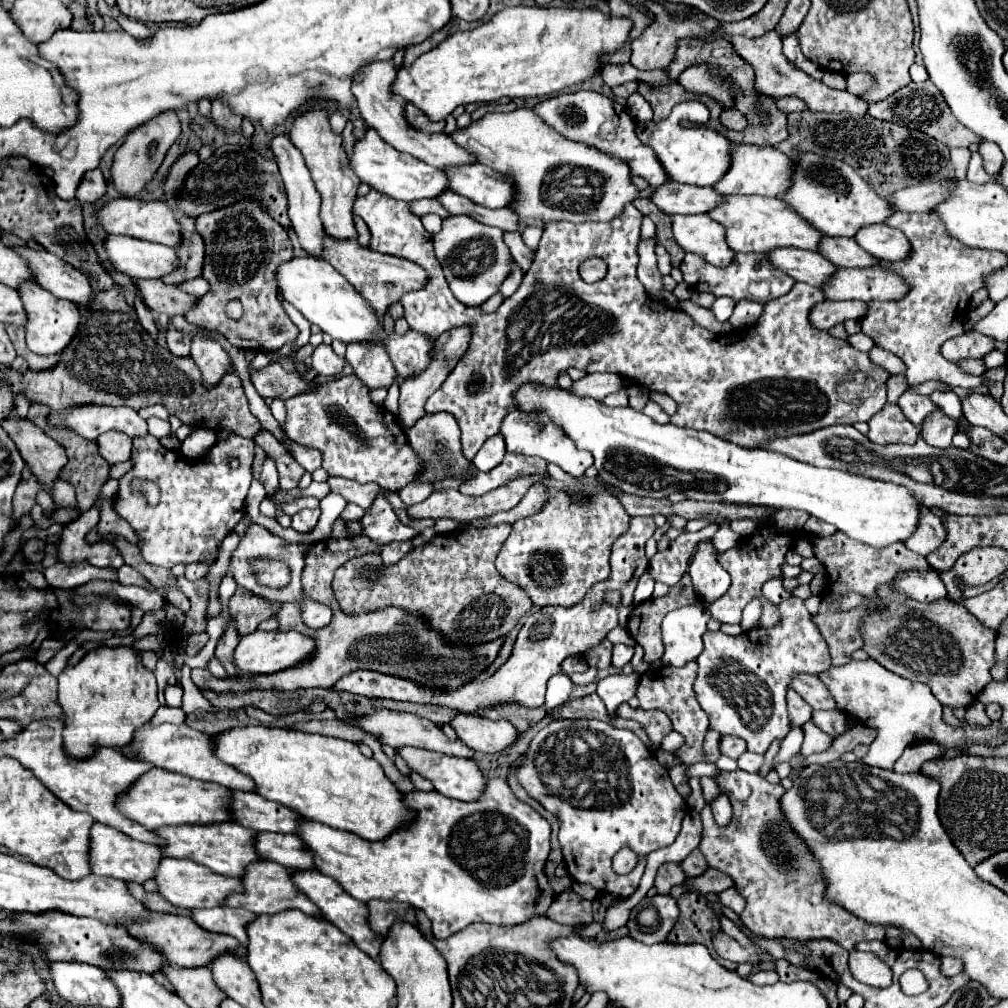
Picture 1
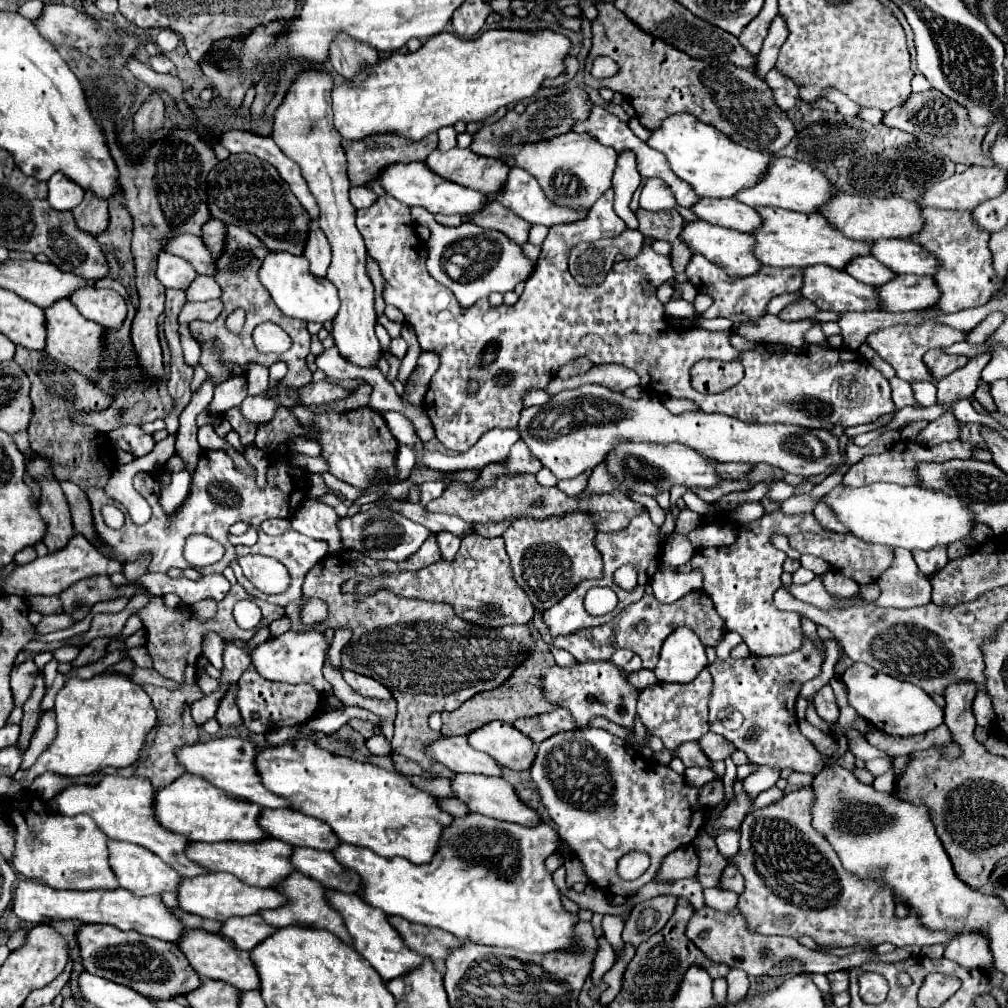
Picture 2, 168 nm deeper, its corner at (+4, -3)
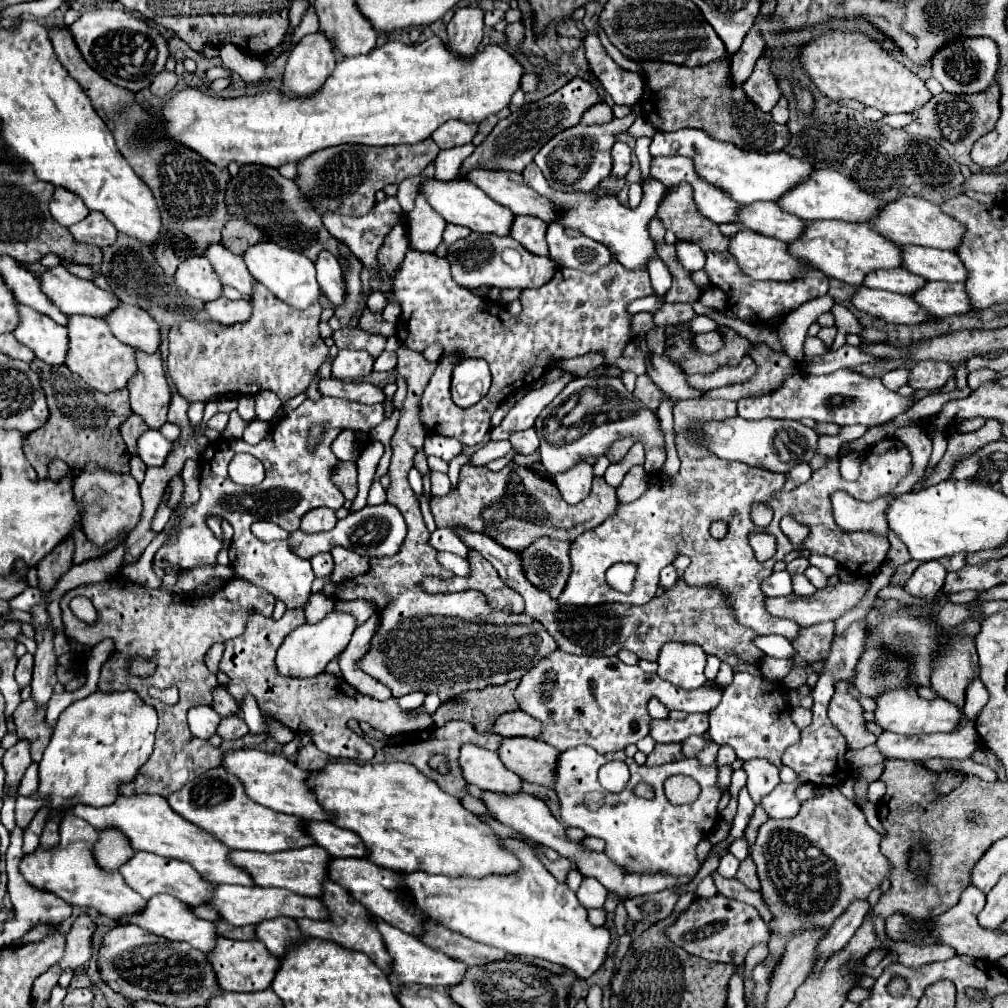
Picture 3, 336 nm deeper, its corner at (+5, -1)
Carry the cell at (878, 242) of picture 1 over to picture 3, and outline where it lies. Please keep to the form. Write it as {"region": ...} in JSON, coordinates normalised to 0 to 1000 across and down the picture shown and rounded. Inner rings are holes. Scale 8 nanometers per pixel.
{"region":[[[893,244],[895,264],[901,270],[915,274],[917,278],[935,278],[935,280],[956,280],[958,266],[946,250],[915,246],[915,244]]]}

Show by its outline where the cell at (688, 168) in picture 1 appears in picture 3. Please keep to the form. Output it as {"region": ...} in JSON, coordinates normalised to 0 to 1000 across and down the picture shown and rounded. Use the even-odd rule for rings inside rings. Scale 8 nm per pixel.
{"region":[[[675,127],[673,131],[651,131],[645,145],[647,155],[681,155],[688,159],[688,169],[692,177],[704,181],[706,185],[724,192],[732,202],[744,202],[750,198],[772,198],[778,190],[800,179],[806,171],[806,165],[798,159],[792,159],[778,149],[754,153],[740,151],[728,143],[708,139],[694,127]]]}

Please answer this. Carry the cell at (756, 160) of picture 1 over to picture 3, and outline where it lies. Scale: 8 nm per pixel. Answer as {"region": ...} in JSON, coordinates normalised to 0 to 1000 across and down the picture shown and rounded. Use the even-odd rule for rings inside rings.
{"region":[[[808,169],[796,183],[788,185],[780,194],[772,196],[770,202],[780,210],[790,212],[798,218],[837,218],[837,220],[859,220],[875,204],[873,198],[859,194],[845,179],[827,169]]]}

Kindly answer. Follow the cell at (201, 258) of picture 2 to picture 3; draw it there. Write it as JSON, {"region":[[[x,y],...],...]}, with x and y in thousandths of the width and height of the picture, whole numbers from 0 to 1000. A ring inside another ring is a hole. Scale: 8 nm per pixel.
{"region":[[[208,242],[208,246],[204,246],[204,250],[200,254],[204,254],[204,258],[208,258],[212,270],[216,272],[220,282],[234,286],[242,296],[246,296],[250,292],[252,276],[248,274],[240,254],[226,250],[220,242]]]}

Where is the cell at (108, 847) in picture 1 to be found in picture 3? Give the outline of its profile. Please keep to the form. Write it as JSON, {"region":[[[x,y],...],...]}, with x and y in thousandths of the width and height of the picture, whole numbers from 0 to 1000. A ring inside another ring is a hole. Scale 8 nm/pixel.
{"region":[[[133,845],[133,849],[125,857],[121,857],[119,867],[123,869],[125,877],[131,883],[135,883],[143,893],[147,893],[153,887],[165,885],[188,899],[198,899],[206,893],[206,887],[210,881],[210,877],[202,875],[198,871],[198,867],[188,857],[179,855],[179,853],[171,853],[171,851],[165,853],[165,851],[161,851],[157,847],[149,847],[149,845]]]}

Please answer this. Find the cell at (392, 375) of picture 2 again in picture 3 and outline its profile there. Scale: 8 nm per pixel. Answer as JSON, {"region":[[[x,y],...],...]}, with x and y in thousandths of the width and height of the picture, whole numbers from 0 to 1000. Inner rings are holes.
{"region":[[[421,489],[419,490],[416,498],[417,498],[417,505],[418,505],[423,523],[425,524],[425,527],[429,529],[434,525],[434,522],[427,506],[426,496]]]}

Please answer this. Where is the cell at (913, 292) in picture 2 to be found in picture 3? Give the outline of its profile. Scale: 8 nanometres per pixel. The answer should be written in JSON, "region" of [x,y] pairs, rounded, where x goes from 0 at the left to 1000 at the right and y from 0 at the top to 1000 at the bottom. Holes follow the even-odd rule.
{"region":[[[919,280],[919,286],[907,292],[905,298],[911,298],[915,306],[919,306],[925,313],[931,313],[931,315],[964,310],[964,304],[960,300],[960,294],[954,282]]]}

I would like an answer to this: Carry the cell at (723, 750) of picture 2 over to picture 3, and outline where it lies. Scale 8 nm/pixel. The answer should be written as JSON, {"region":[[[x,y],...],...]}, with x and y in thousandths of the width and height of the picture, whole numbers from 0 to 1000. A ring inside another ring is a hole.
{"region":[[[685,730],[677,736],[677,746],[679,746],[679,750],[688,752],[696,742],[700,742],[700,738],[702,738],[702,734],[698,730]]]}

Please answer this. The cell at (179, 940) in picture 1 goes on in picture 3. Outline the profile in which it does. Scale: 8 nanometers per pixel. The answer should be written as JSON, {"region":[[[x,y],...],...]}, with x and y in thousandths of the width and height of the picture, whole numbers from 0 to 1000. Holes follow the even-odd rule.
{"region":[[[222,929],[214,931],[214,938],[210,944],[204,946],[208,952],[212,964],[214,964],[214,974],[220,982],[230,982],[230,984],[254,984],[254,982],[264,982],[272,970],[272,964],[276,962],[276,950],[264,942],[264,938],[256,933],[228,933]]]}

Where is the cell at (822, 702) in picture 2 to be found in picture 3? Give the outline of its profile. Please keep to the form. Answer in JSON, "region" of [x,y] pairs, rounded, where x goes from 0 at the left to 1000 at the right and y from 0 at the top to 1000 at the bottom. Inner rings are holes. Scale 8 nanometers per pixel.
{"region":[[[827,688],[821,700],[821,712],[837,728],[843,742],[869,738],[869,730],[857,722],[855,700],[843,688]]]}

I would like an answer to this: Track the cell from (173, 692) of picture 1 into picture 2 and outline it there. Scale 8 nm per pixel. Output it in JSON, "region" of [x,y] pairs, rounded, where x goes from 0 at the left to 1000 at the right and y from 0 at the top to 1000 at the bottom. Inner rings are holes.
{"region":[[[102,770],[98,780],[68,780],[57,792],[53,792],[59,800],[59,806],[63,810],[76,810],[76,808],[88,808],[94,817],[110,831],[110,833],[124,833],[138,839],[144,839],[146,843],[154,845],[164,857],[172,859],[182,871],[193,871],[199,867],[207,867],[205,861],[189,855],[184,849],[186,839],[189,833],[182,827],[174,827],[158,817],[152,806],[154,798],[154,782],[144,772],[120,772],[120,770]]]}

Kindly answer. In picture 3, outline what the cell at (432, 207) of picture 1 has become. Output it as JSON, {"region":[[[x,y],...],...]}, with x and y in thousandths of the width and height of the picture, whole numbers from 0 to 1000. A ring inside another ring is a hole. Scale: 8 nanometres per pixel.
{"region":[[[442,222],[442,228],[440,228],[440,240],[442,240],[442,242],[448,242],[448,240],[452,240],[454,236],[460,236],[462,232],[466,232],[464,226],[450,224],[450,222]]]}

